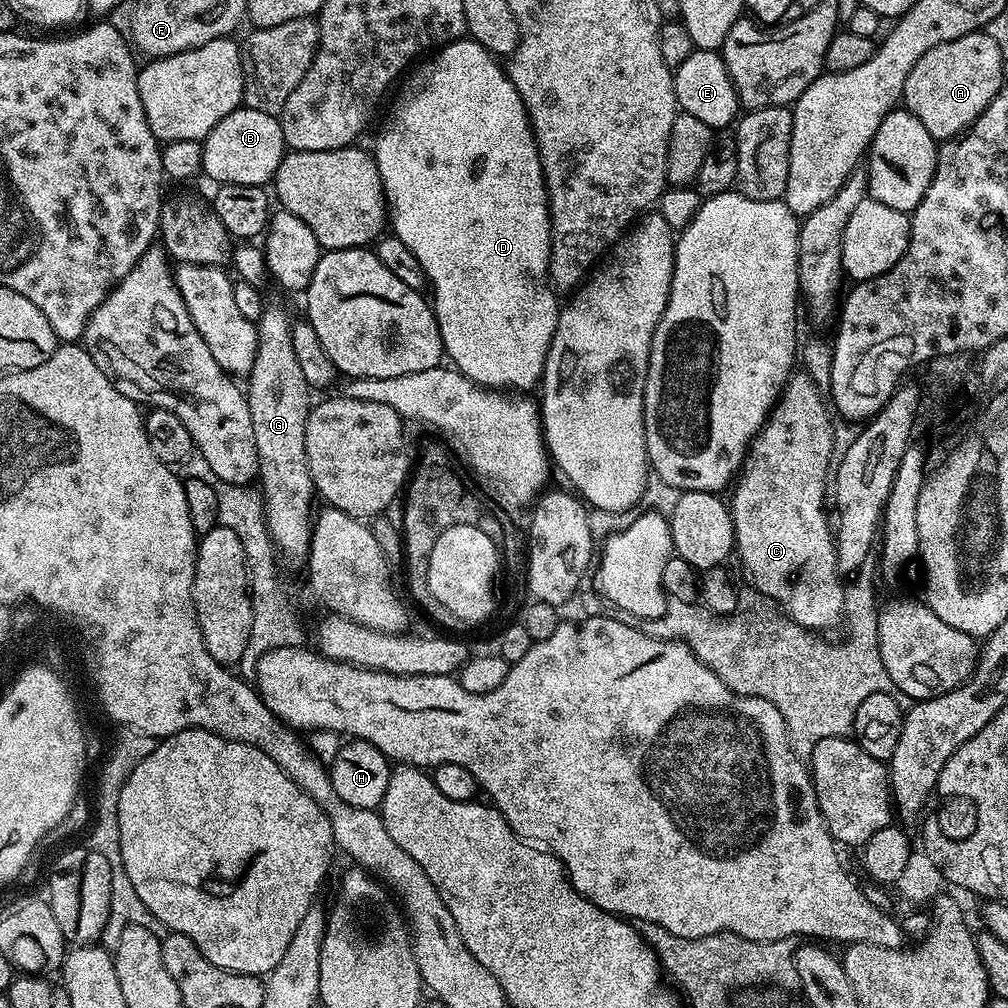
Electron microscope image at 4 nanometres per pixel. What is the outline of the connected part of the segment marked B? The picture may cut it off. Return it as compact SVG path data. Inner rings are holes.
M243 106L234 109L230 114L226 114L226 118L222 118L222 122L218 122L218 126L214 126L214 130L210 130L210 134L204 137L202 143L204 145L202 150L203 175L205 177L208 175L210 179L216 180L217 185L267 185L267 180L269 183L275 177L278 166L283 162L286 155L286 145L279 119L270 114L262 114L262 110Z

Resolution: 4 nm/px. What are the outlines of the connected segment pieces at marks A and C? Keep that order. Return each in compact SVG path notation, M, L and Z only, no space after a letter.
M984 30L971 32L962 38L954 38L950 42L942 42L934 46L934 50L926 50L926 54L922 54L918 62L914 62L914 70L910 70L904 83L903 107L916 115L918 122L922 122L926 130L930 130L930 134L936 141L951 141L967 132L973 122L990 106L993 98L1000 93L1005 83L1004 60L1006 60L1005 52Z
M804 370L793 371L792 375L788 377L788 383L784 385L784 391L780 393L780 399L776 401L776 405L768 413L767 420L764 421L760 431L756 433L756 437L748 445L748 452L744 455L744 463L741 464L740 471L734 481L734 487L731 489L731 492L733 492L732 500L730 499L730 511L732 514L732 525L736 531L734 552L737 557L740 555L740 564L744 567L745 574L748 575L747 583L755 588L757 592L776 601L780 611L786 613L798 626L807 628L817 634L828 634L831 628L836 628L839 624L841 627L845 623L846 587L844 588L842 582L844 580L842 579L839 566L836 565L834 528L831 523L828 525L828 512L824 509L824 499L827 498L828 500L830 496L830 469L834 464L833 448L835 446L836 428L834 423L832 424L833 413L826 403L825 393L823 396L820 390L822 390L821 385L813 381Z

